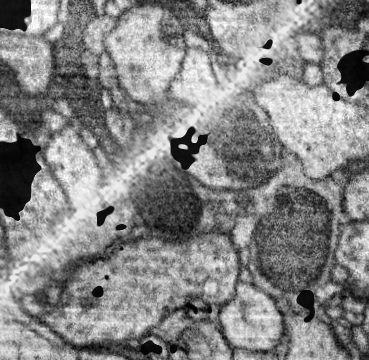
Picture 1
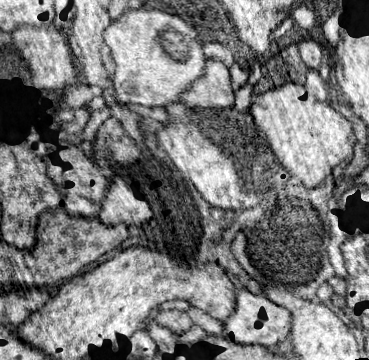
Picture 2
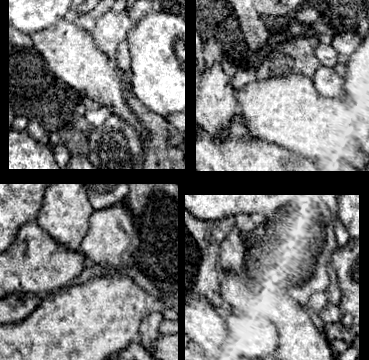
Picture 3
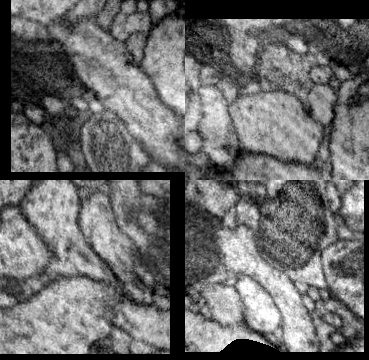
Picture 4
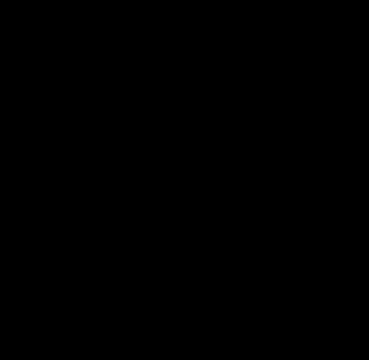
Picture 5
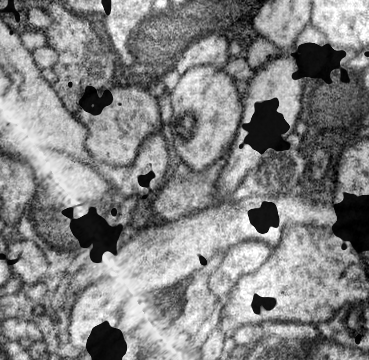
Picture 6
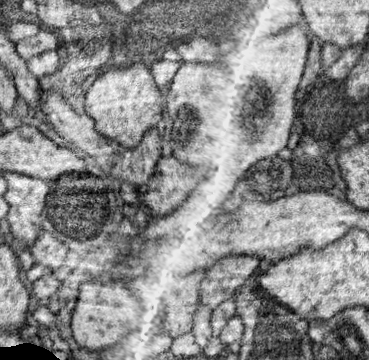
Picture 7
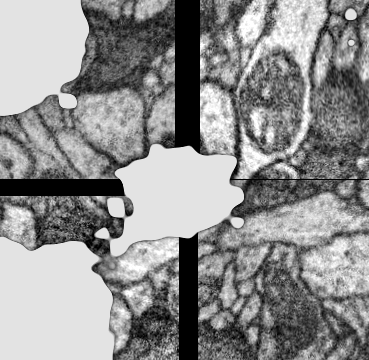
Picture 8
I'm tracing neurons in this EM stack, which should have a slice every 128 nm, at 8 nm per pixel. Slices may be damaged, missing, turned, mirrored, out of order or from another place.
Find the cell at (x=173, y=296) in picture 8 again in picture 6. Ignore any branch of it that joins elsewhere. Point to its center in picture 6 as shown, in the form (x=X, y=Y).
(x=199, y=303)

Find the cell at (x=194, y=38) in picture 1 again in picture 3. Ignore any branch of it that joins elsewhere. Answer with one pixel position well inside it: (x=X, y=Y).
(x=214, y=52)

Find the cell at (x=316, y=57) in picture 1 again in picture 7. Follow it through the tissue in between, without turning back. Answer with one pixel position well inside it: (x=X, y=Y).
(x=42, y=41)

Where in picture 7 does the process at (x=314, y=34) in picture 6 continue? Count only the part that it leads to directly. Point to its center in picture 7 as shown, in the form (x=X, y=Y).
(x=312, y=68)

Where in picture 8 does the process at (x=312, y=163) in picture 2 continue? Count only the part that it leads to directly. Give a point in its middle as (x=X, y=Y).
(x=111, y=119)

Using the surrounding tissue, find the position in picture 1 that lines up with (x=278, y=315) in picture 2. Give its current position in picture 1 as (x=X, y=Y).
(x=275, y=315)

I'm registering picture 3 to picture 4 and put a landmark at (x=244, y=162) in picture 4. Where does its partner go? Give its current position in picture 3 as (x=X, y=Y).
(x=244, y=144)

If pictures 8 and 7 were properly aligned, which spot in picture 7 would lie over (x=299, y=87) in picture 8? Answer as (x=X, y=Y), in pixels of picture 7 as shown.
(x=283, y=99)

